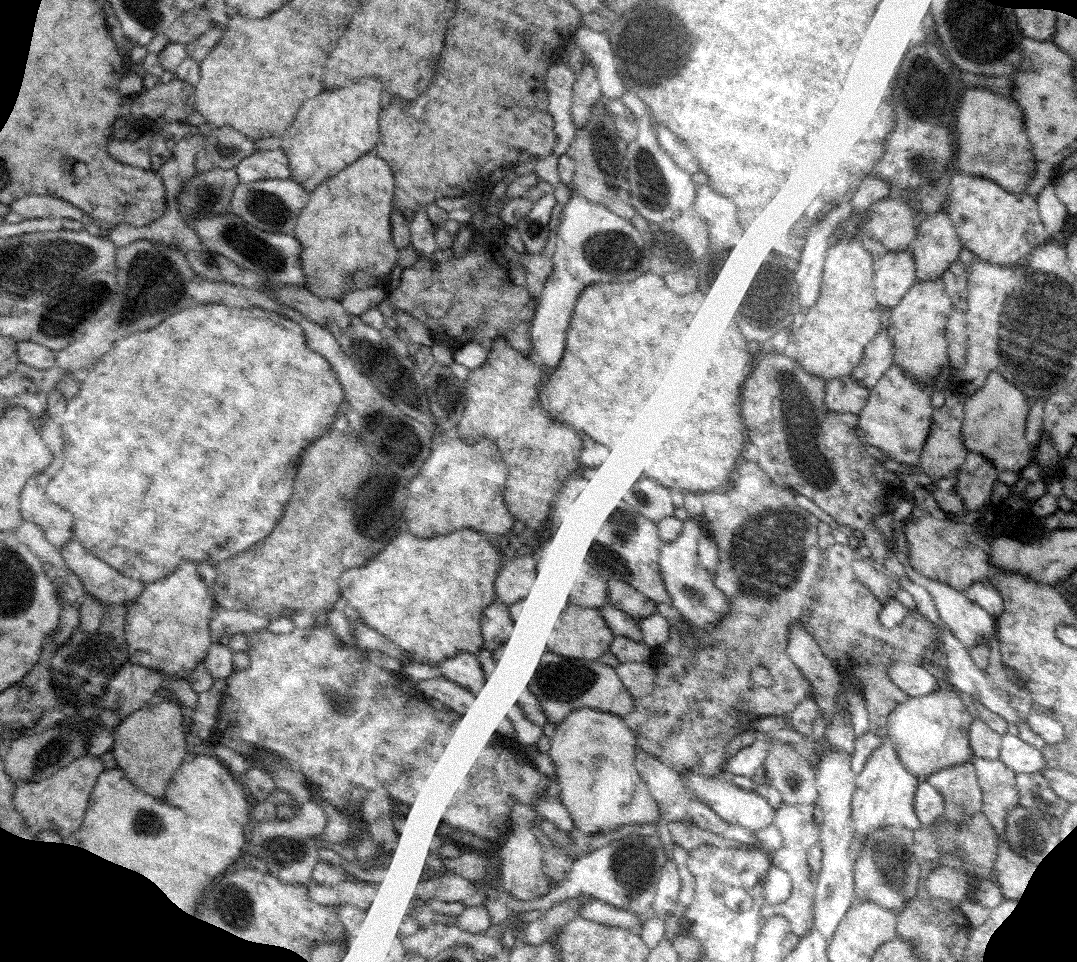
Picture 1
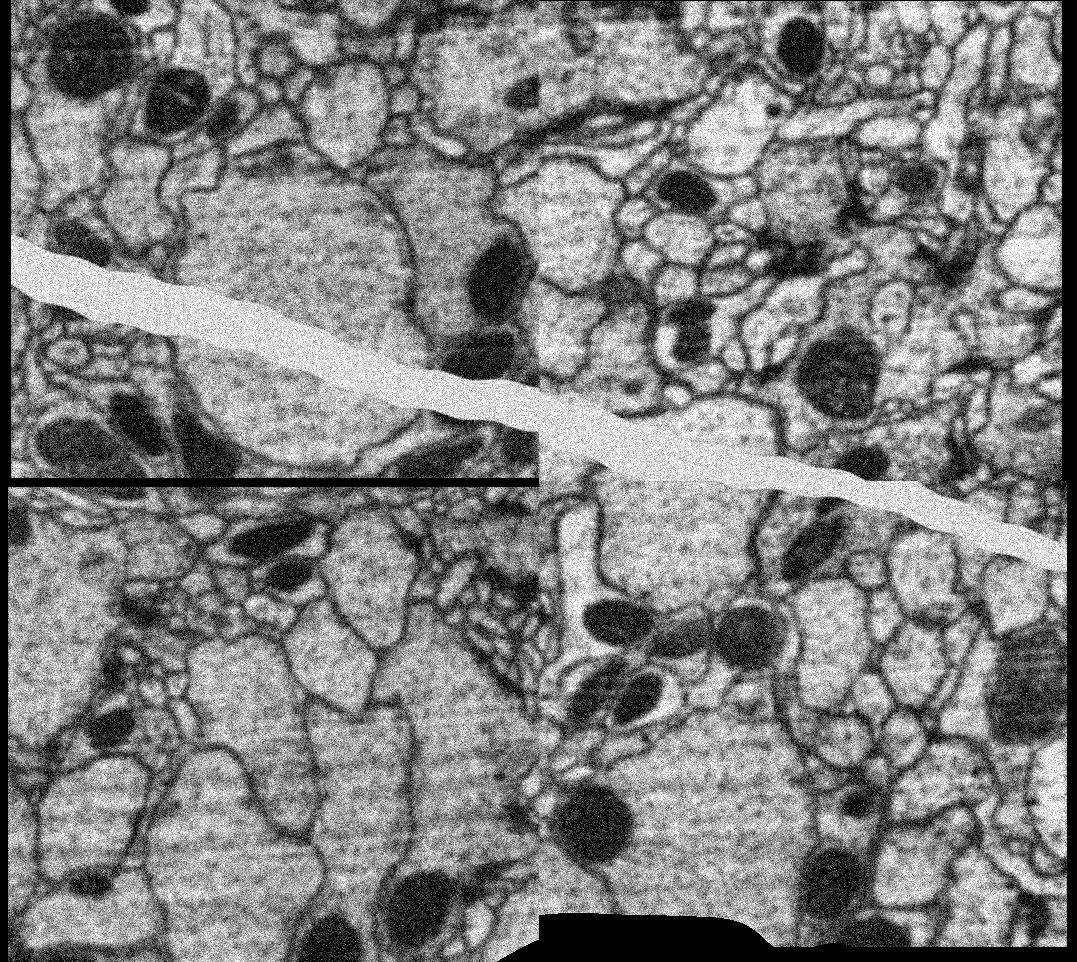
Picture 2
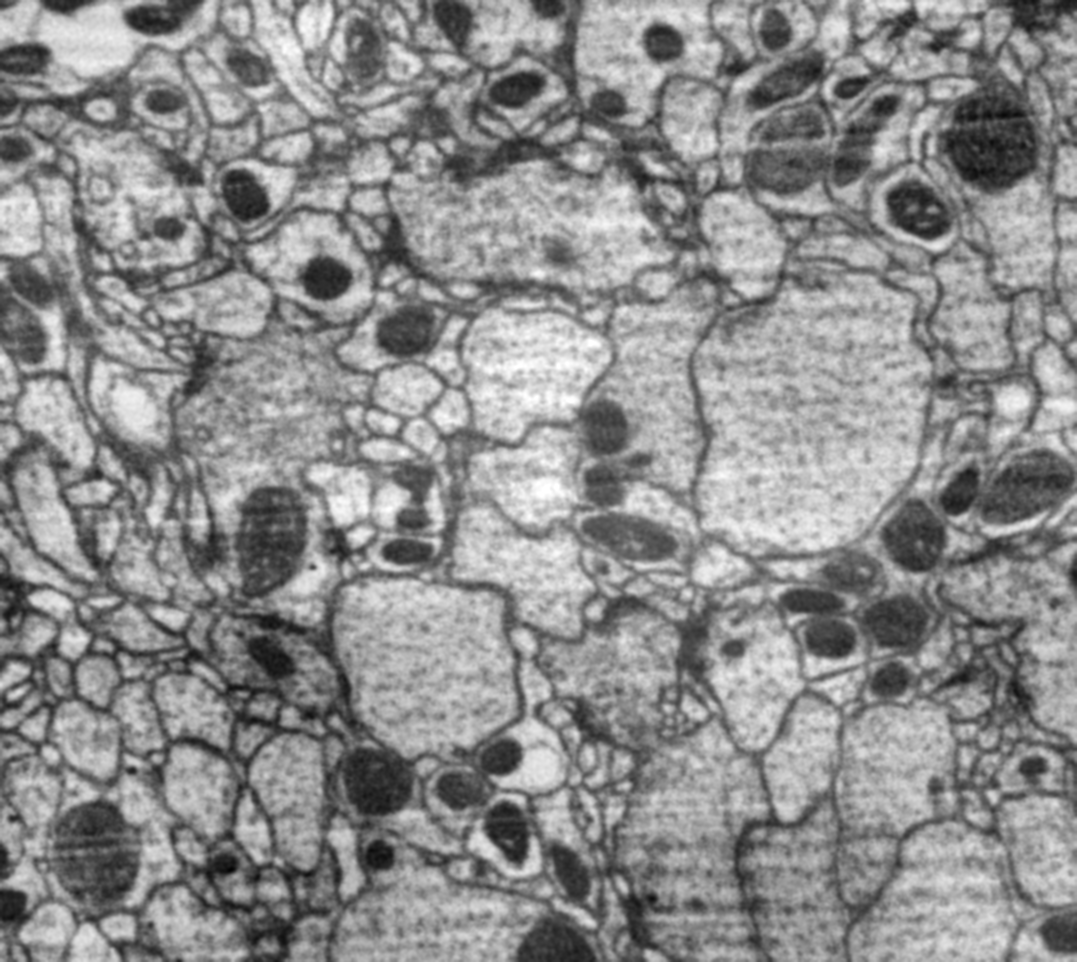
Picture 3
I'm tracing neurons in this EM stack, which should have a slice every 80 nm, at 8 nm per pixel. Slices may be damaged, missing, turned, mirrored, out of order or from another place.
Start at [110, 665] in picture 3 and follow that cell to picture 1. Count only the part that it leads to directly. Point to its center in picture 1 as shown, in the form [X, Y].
[973, 485]

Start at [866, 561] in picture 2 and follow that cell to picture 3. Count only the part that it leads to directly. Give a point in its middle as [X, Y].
[263, 707]

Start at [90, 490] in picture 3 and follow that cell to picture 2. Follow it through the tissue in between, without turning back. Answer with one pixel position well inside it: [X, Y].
[1018, 299]

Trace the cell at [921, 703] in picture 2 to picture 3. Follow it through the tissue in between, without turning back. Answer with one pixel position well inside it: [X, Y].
[199, 786]

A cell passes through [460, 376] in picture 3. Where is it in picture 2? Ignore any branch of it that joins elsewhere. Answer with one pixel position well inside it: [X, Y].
[630, 217]

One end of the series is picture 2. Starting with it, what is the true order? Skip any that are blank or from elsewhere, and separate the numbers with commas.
2, 1, 3

